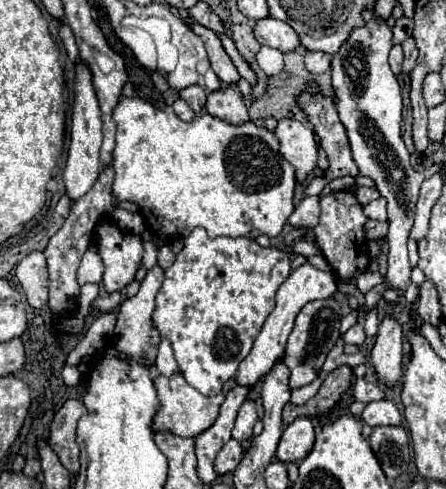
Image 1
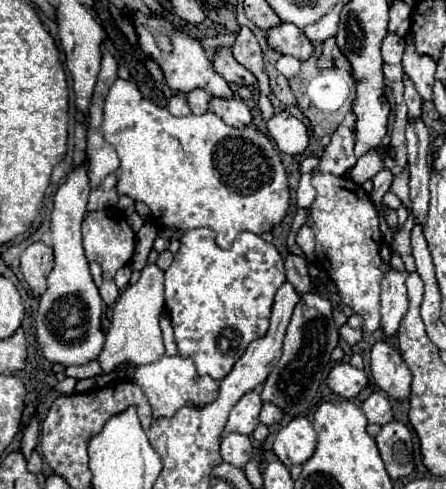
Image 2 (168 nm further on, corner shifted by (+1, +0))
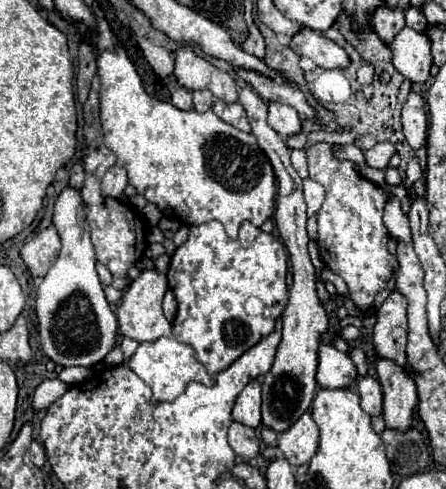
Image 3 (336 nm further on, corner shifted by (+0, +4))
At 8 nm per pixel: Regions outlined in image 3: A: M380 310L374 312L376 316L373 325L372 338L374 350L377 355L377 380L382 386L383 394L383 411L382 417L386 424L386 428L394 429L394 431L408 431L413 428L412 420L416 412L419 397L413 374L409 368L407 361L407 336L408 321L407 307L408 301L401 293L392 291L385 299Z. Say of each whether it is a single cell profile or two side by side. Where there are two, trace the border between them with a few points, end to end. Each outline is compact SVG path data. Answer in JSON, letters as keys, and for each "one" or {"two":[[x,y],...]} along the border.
{"A":{"two":[[377,358],[388,358],[409,369]]}}

